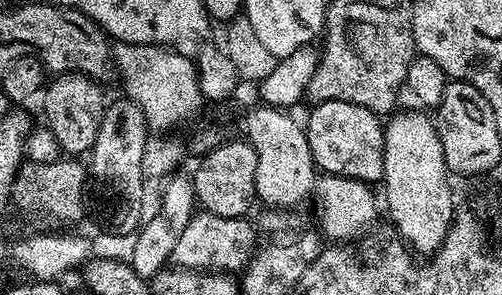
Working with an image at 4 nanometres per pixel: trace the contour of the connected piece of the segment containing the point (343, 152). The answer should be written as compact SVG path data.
M324 101L309 108L310 116L304 119L310 152L315 167L328 175L345 179L359 179L362 183L377 184L384 173L384 127L377 118L368 117L360 105L348 101Z

